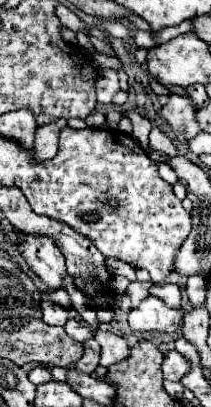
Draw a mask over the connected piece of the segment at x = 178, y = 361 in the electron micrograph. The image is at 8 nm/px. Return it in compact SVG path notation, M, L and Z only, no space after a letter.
M169 351L163 359L163 377L169 381L179 381L191 371L191 363L179 351Z

